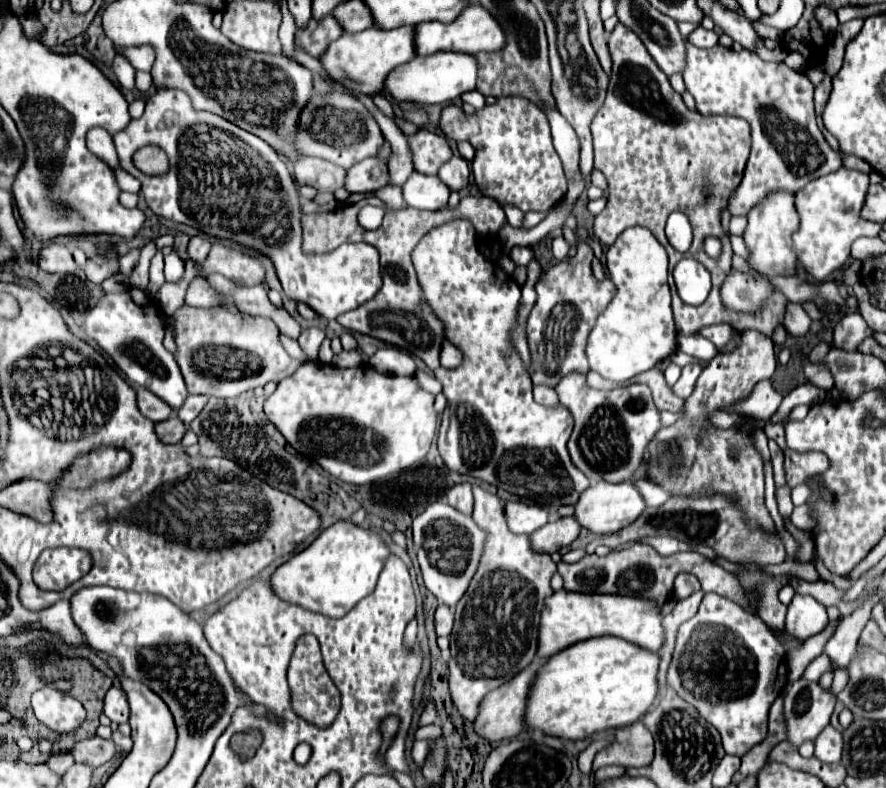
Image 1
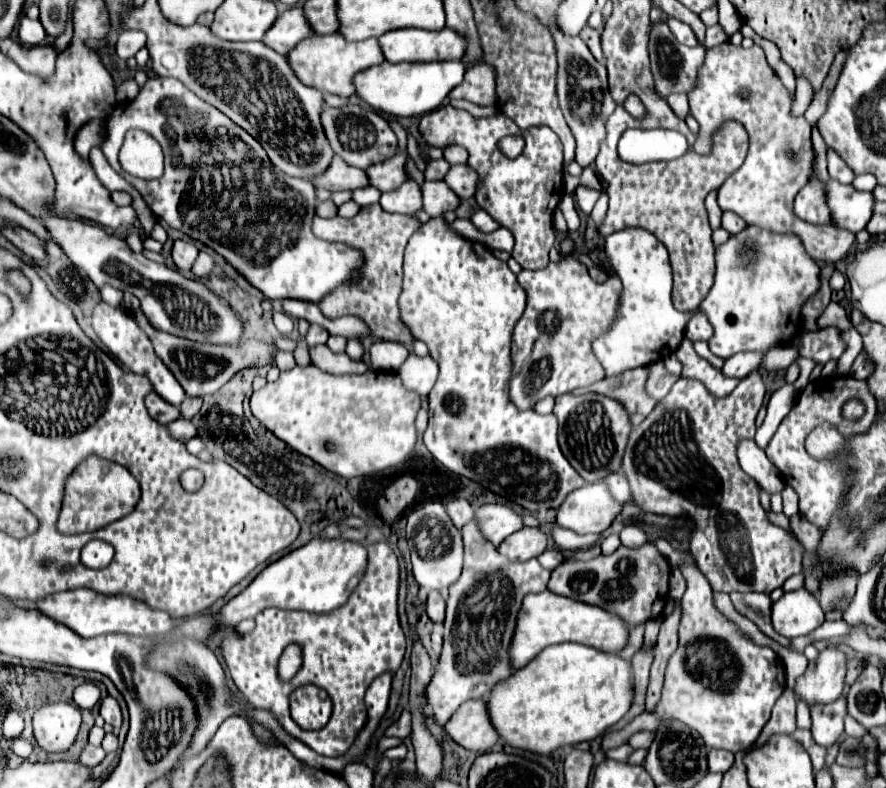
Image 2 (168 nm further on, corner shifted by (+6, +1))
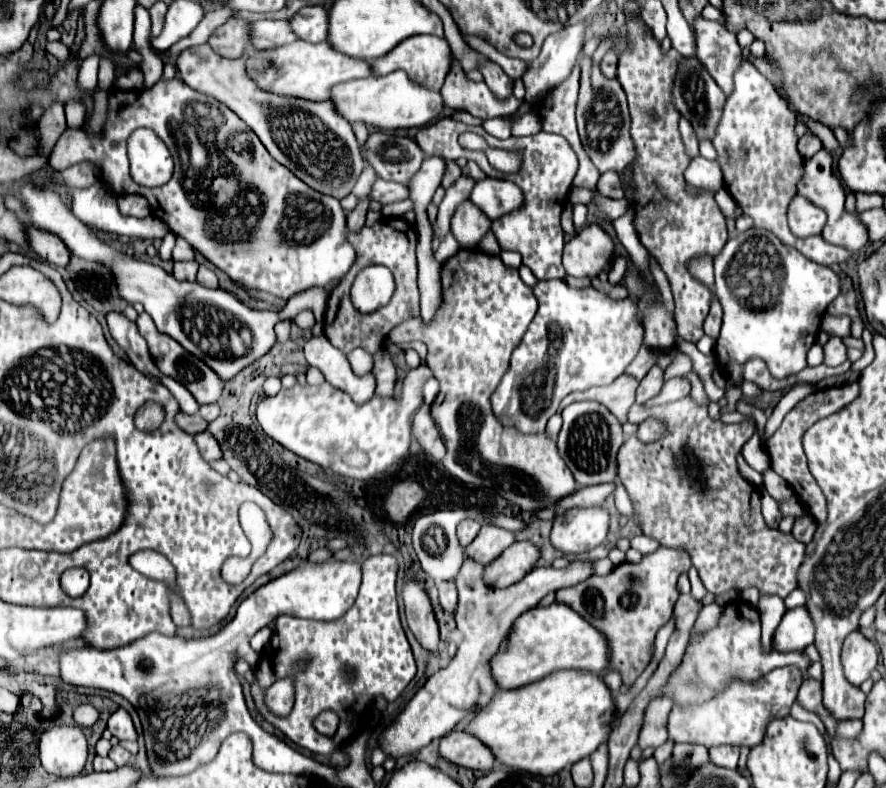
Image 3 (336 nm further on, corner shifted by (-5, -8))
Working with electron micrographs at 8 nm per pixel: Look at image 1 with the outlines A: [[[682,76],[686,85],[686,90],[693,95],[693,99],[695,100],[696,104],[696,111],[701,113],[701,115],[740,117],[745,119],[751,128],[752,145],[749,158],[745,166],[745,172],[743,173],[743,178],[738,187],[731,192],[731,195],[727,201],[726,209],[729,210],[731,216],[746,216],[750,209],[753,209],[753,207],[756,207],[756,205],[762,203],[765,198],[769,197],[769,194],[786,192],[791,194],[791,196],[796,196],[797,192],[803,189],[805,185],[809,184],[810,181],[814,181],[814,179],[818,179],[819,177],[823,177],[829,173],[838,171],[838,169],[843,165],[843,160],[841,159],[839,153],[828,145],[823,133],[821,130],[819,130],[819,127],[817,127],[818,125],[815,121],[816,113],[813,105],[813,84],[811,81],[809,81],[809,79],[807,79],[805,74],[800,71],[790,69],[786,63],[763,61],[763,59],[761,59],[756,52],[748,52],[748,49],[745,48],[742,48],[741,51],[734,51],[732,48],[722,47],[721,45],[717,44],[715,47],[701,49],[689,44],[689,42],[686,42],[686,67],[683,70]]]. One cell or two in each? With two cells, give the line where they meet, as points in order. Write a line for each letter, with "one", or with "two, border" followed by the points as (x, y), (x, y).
A: one

